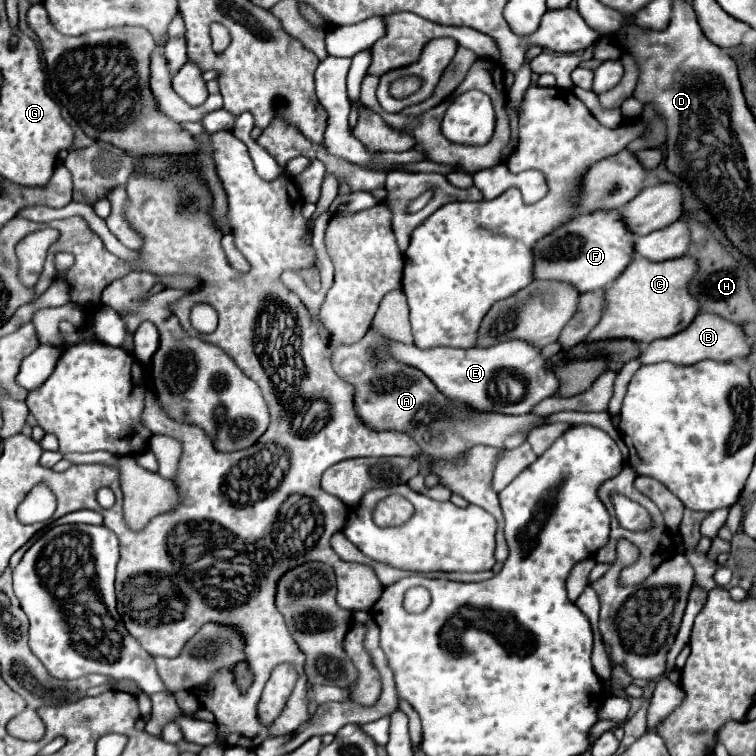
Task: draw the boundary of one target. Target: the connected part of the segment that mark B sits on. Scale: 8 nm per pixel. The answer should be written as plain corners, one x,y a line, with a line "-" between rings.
698,314
696,320
682,332
670,338
654,340
646,346
642,346
640,360
642,364
656,364
656,362
672,362
680,366
690,366
702,360
716,360
716,362
728,362
732,358
744,358
750,354
750,344
746,342
746,334
738,324
732,324
730,320
724,320
716,314

